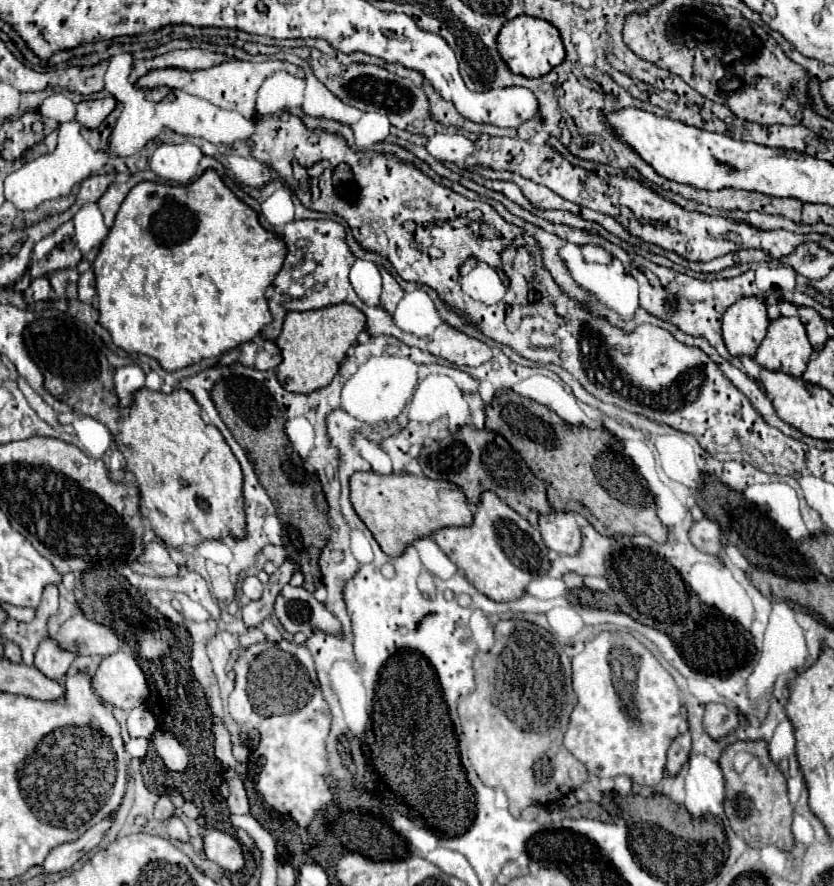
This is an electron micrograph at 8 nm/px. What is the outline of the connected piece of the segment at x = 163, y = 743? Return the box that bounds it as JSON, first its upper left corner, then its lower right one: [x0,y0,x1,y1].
[154,732,188,772]

